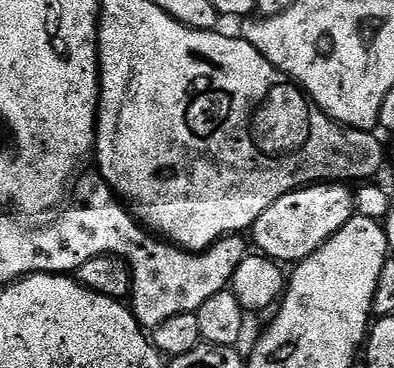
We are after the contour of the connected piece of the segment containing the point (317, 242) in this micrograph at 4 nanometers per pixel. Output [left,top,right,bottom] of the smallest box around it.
[251,181,355,264]

